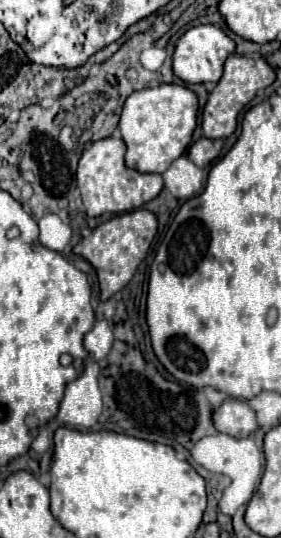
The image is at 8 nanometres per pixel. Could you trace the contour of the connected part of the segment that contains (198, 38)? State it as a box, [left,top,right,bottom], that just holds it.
[173,25,235,83]

